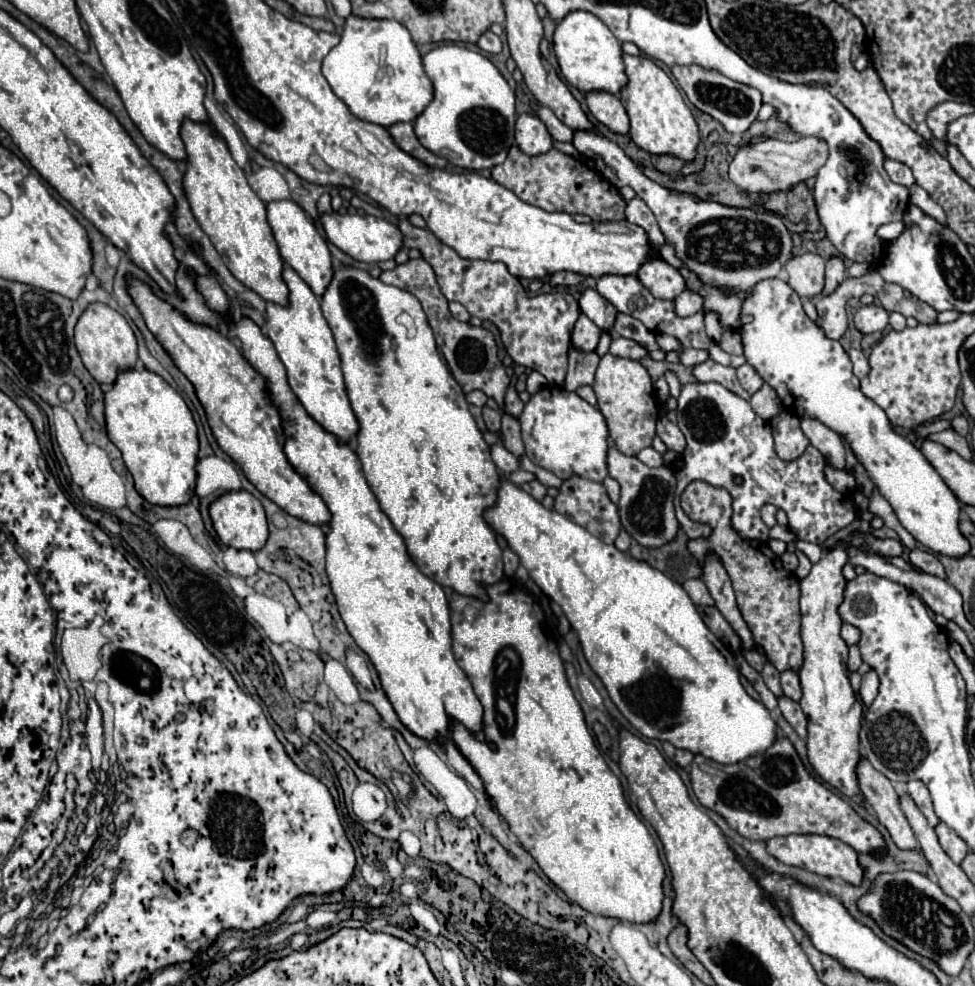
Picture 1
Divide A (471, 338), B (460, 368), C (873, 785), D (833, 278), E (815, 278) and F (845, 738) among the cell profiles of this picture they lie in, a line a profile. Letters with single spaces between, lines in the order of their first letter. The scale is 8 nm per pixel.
A B
C
D
E
F

